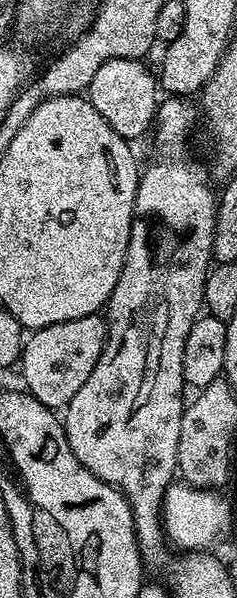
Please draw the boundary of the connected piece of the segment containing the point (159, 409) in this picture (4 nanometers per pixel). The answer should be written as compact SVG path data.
M168 96L159 103L154 135L164 145L164 151L148 167L145 165L140 175L126 260L118 276L118 284L114 284L114 292L108 297L108 334L104 351L102 356L98 356L98 364L94 364L94 372L90 372L86 384L74 392L74 400L70 400L62 414L64 431L74 456L78 456L78 460L82 460L82 464L90 468L94 476L118 487L128 497L140 557L149 567L165 565L168 572L174 566L168 562L170 546L164 533L162 511L164 493L177 473L178 436L182 433L182 416L186 405L182 348L186 348L186 336L190 336L190 328L204 304L206 276L214 262L212 249L218 201L217 191L207 186L208 176L201 166L188 155L176 151L176 146L183 144L192 130L192 124L198 120L197 107L193 103L192 107L188 102L191 101L180 96Z

